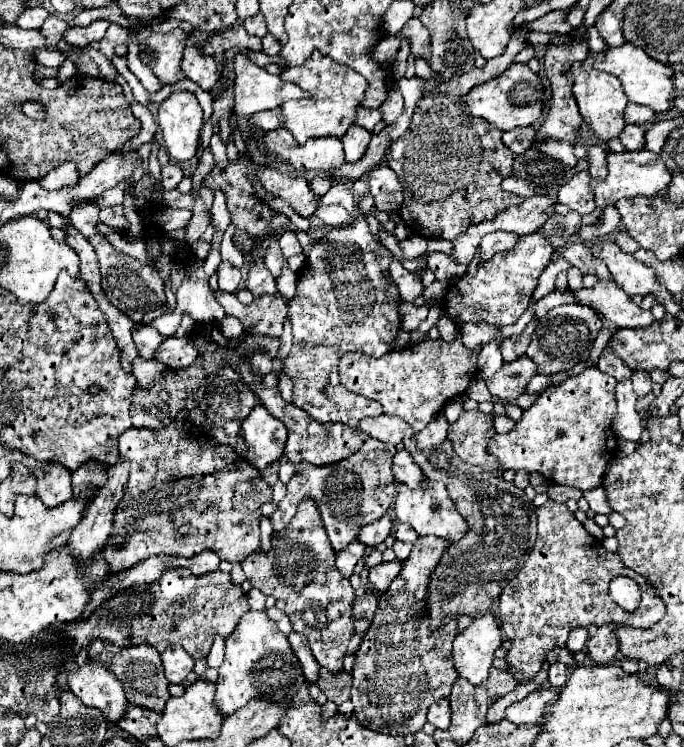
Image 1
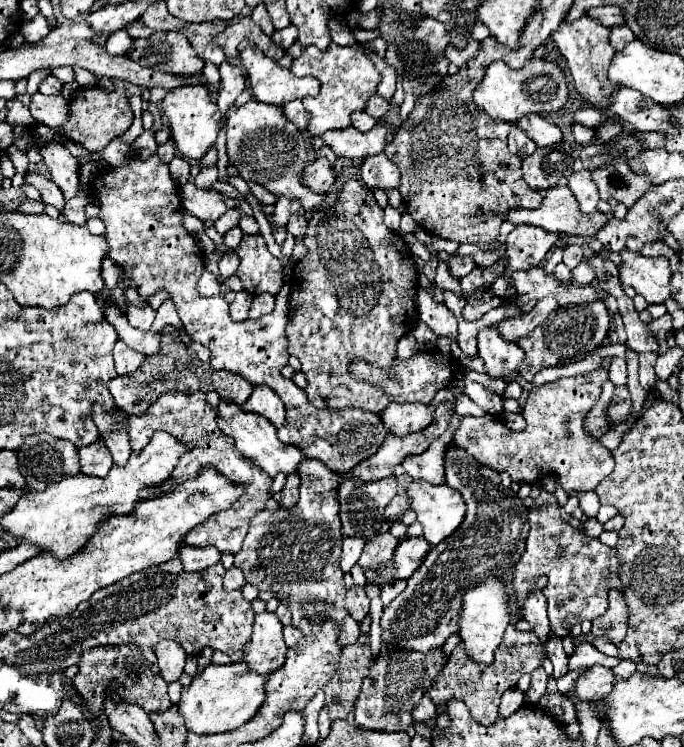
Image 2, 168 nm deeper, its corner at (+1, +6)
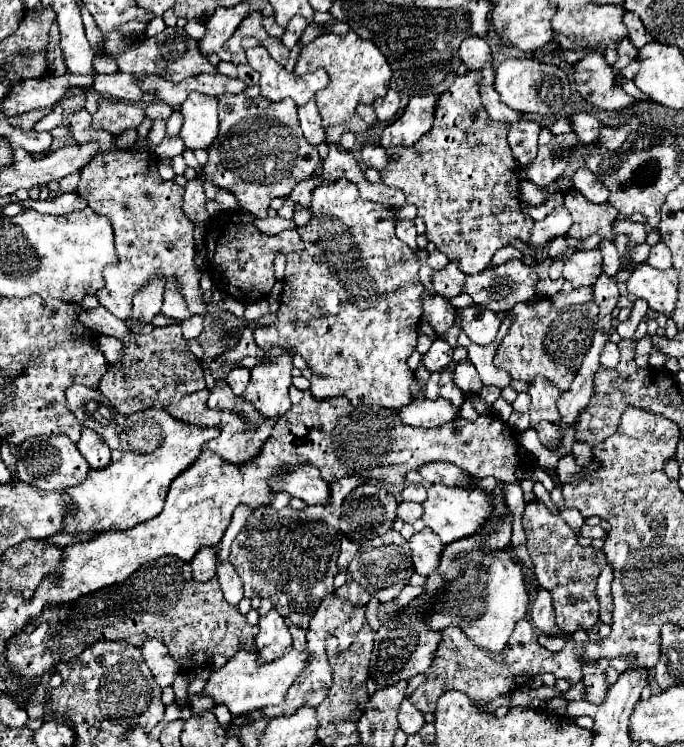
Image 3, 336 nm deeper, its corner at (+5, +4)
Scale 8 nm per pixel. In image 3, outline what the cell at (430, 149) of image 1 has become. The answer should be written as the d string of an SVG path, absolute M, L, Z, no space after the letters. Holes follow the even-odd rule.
M466 72L454 80L454 84L440 94L434 108L434 126L418 144L414 146L394 146L388 148L388 166L380 174L382 182L394 188L400 188L406 196L406 202L418 208L418 216L426 224L426 236L444 252L450 260L460 262L464 274L478 274L486 264L490 264L494 252L508 244L510 238L522 242L528 240L532 218L528 218L520 206L520 166L512 156L508 146L508 124L490 120L482 98L480 98L482 72Z

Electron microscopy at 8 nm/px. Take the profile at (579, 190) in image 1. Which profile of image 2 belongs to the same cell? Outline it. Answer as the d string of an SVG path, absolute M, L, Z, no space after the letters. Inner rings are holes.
M588 170L574 172L568 180L568 188L574 192L574 196L580 202L580 208L584 212L594 212L596 210L596 204L598 204L600 198L598 198L598 188L596 188Z

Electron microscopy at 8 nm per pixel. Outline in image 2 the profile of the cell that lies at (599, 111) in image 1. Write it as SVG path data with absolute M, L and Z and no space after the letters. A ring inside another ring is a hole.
M582 16L574 22L562 22L556 32L552 32L552 40L560 48L562 56L568 62L568 68L572 72L576 90L596 108L608 110L610 106L610 94L618 90L616 82L608 80L608 66L610 60L614 58L614 48L610 46L610 28L606 28L598 18L592 16Z

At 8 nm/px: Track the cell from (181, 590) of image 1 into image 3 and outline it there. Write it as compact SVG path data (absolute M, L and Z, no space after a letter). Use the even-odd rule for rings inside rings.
M162 556L150 564L144 564L130 576L130 580L124 580L122 584L114 584L110 588L102 588L90 596L82 596L74 600L74 604L64 604L64 606L50 606L46 612L40 614L34 624L26 624L26 628L20 632L20 636L12 636L6 642L6 666L10 672L18 678L20 686L6 696L10 696L16 704L26 706L34 688L42 680L42 676L50 670L56 668L56 664L64 660L72 660L74 656L82 654L86 646L106 640L106 642L116 642L124 640L134 646L142 646L148 638L156 638L164 642L170 650L170 656L178 662L182 670L194 670L194 666L204 666L208 664L206 660L222 654L226 658L232 658L238 650L254 650L254 636L258 634L256 626L250 626L246 622L246 616L240 614L236 606L231 606L224 600L220 584L216 578L208 582L196 582L192 576L190 564L182 562L176 556Z

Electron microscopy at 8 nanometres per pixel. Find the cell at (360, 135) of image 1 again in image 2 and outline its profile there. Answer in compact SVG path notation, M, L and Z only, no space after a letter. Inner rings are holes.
M354 112L354 114L352 114L352 126L354 126L356 130L360 130L360 132L368 132L370 128L376 126L376 120L370 118L366 112Z

